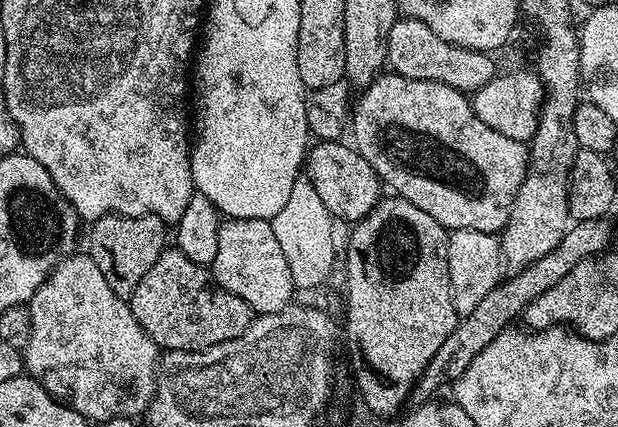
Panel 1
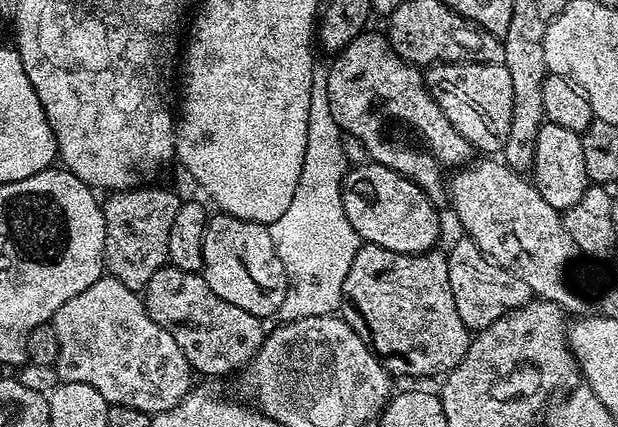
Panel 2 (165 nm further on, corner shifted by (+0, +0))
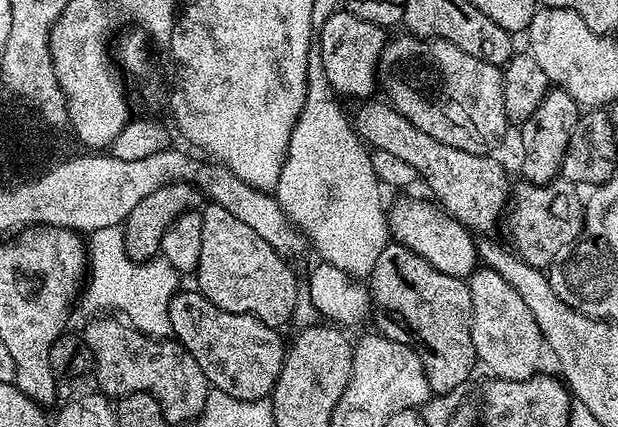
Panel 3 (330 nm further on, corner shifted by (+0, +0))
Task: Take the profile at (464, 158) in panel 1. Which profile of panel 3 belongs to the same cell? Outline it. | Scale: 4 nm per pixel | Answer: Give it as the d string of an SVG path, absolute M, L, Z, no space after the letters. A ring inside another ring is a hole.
M346 10L332 12L318 28L318 47L322 58L322 70L337 97L360 96L368 98L377 91L376 64L386 43L385 29L374 22L358 18Z

